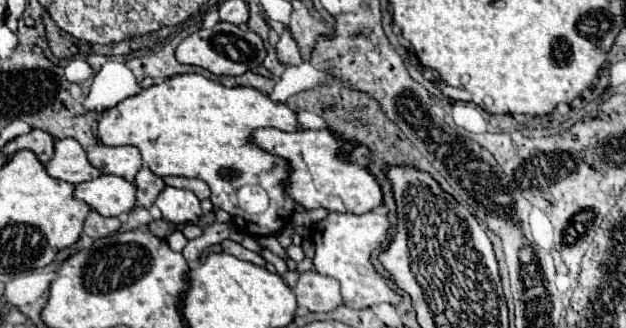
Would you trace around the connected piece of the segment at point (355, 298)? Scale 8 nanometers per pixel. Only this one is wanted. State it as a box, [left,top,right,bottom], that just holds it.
[314,206,402,309]

